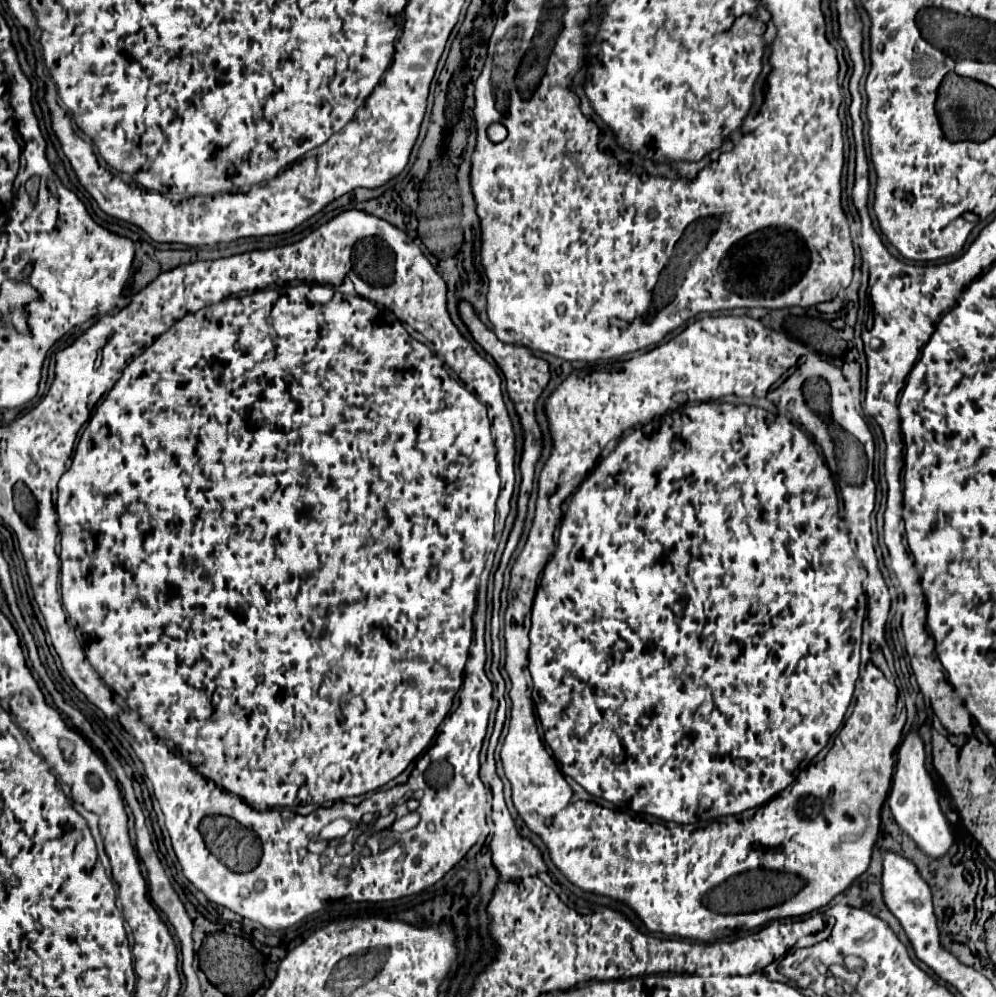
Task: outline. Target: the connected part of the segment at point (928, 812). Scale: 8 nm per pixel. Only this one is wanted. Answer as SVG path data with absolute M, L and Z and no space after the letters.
M909 733L903 739L903 743L899 745L893 783L895 783L895 787L891 785L891 793L889 793L887 803L891 807L891 813L897 821L897 825L901 827L901 831L907 833L917 843L917 847L921 851L925 851L925 855L929 855L933 859L943 857L953 845L953 835L951 835L947 819L939 807L933 781L925 769L923 741L917 733Z

